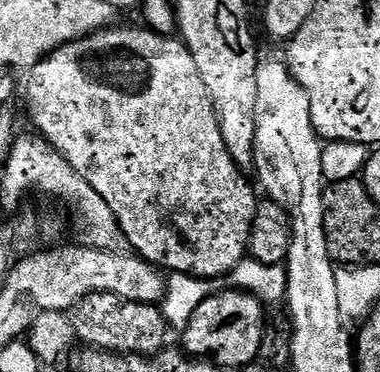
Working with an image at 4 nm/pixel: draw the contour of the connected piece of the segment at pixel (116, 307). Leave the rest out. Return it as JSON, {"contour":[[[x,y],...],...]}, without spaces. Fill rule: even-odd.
{"contour":[[[94,292],[79,302],[77,308],[73,309],[72,319],[74,330],[79,341],[95,348],[104,348],[107,352],[124,352],[131,356],[155,356],[167,347],[166,332],[168,333],[167,320],[163,316],[158,304],[141,304],[120,298],[116,294],[107,292]]]}

